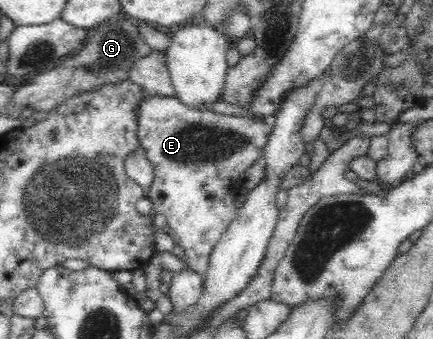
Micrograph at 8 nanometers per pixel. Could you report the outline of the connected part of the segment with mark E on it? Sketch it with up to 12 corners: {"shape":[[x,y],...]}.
{"shape":[[147,95],[146,193],[199,274],[273,122]]}

